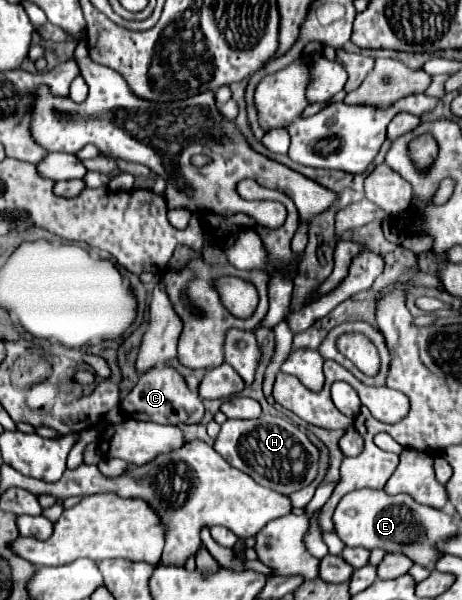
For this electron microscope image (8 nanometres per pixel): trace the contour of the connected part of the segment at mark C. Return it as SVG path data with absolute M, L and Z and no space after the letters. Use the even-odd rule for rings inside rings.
M158 365L146 373L142 373L140 381L124 397L120 407L122 407L122 413L130 419L154 421L154 423L162 423L162 425L166 425L166 423L168 425L196 425L204 417L202 399L186 387L184 379L172 367L166 367L166 365Z

